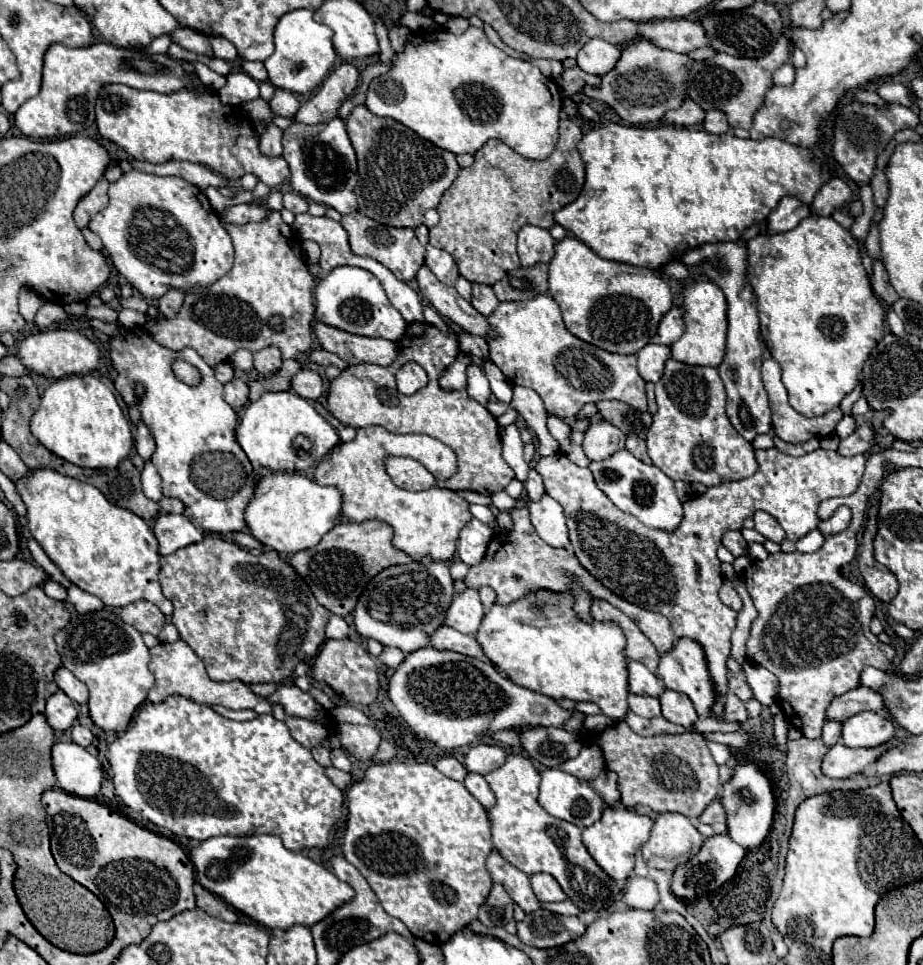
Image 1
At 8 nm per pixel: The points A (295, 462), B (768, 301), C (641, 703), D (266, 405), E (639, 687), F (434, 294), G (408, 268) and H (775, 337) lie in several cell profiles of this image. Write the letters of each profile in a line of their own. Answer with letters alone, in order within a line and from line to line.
A D
B H
C
E
F
G

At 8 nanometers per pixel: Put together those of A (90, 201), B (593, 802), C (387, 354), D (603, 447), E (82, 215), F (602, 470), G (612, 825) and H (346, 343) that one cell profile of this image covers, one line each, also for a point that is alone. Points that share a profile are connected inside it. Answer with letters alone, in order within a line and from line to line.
A E
B
C H
D
F
G

